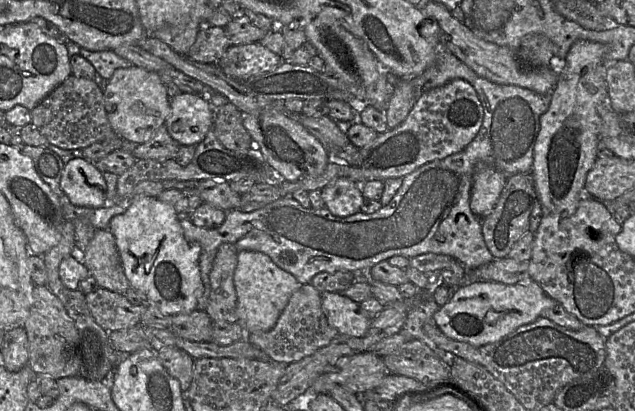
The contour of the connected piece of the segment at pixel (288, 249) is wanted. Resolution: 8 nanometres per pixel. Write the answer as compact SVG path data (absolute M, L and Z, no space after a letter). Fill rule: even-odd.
M441 47L434 63L421 75L410 78L409 82L420 95L434 88L442 87L453 79L462 79L476 90L484 110L482 126L471 143L459 153L442 160L433 161L404 176L400 189L392 200L372 214L358 212L348 217L337 217L327 208L304 208L291 197L280 198L261 209L245 213L238 209L225 211L225 220L217 228L195 226L189 217L180 217L184 237L200 245L200 275L204 292L198 300L198 311L205 311L210 295L210 271L219 246L232 244L236 251L258 251L268 255L281 269L293 275L298 282L308 284L320 272L350 271L355 274L367 273L375 264L393 256L409 259L426 253L448 255L459 261L467 271L472 271L494 260L482 234L481 220L470 208L471 189L475 172L481 167L490 167L505 174L530 173L534 160L534 146L540 130L540 117L547 111L551 93L538 94L515 85L500 85L477 75L470 67Z

